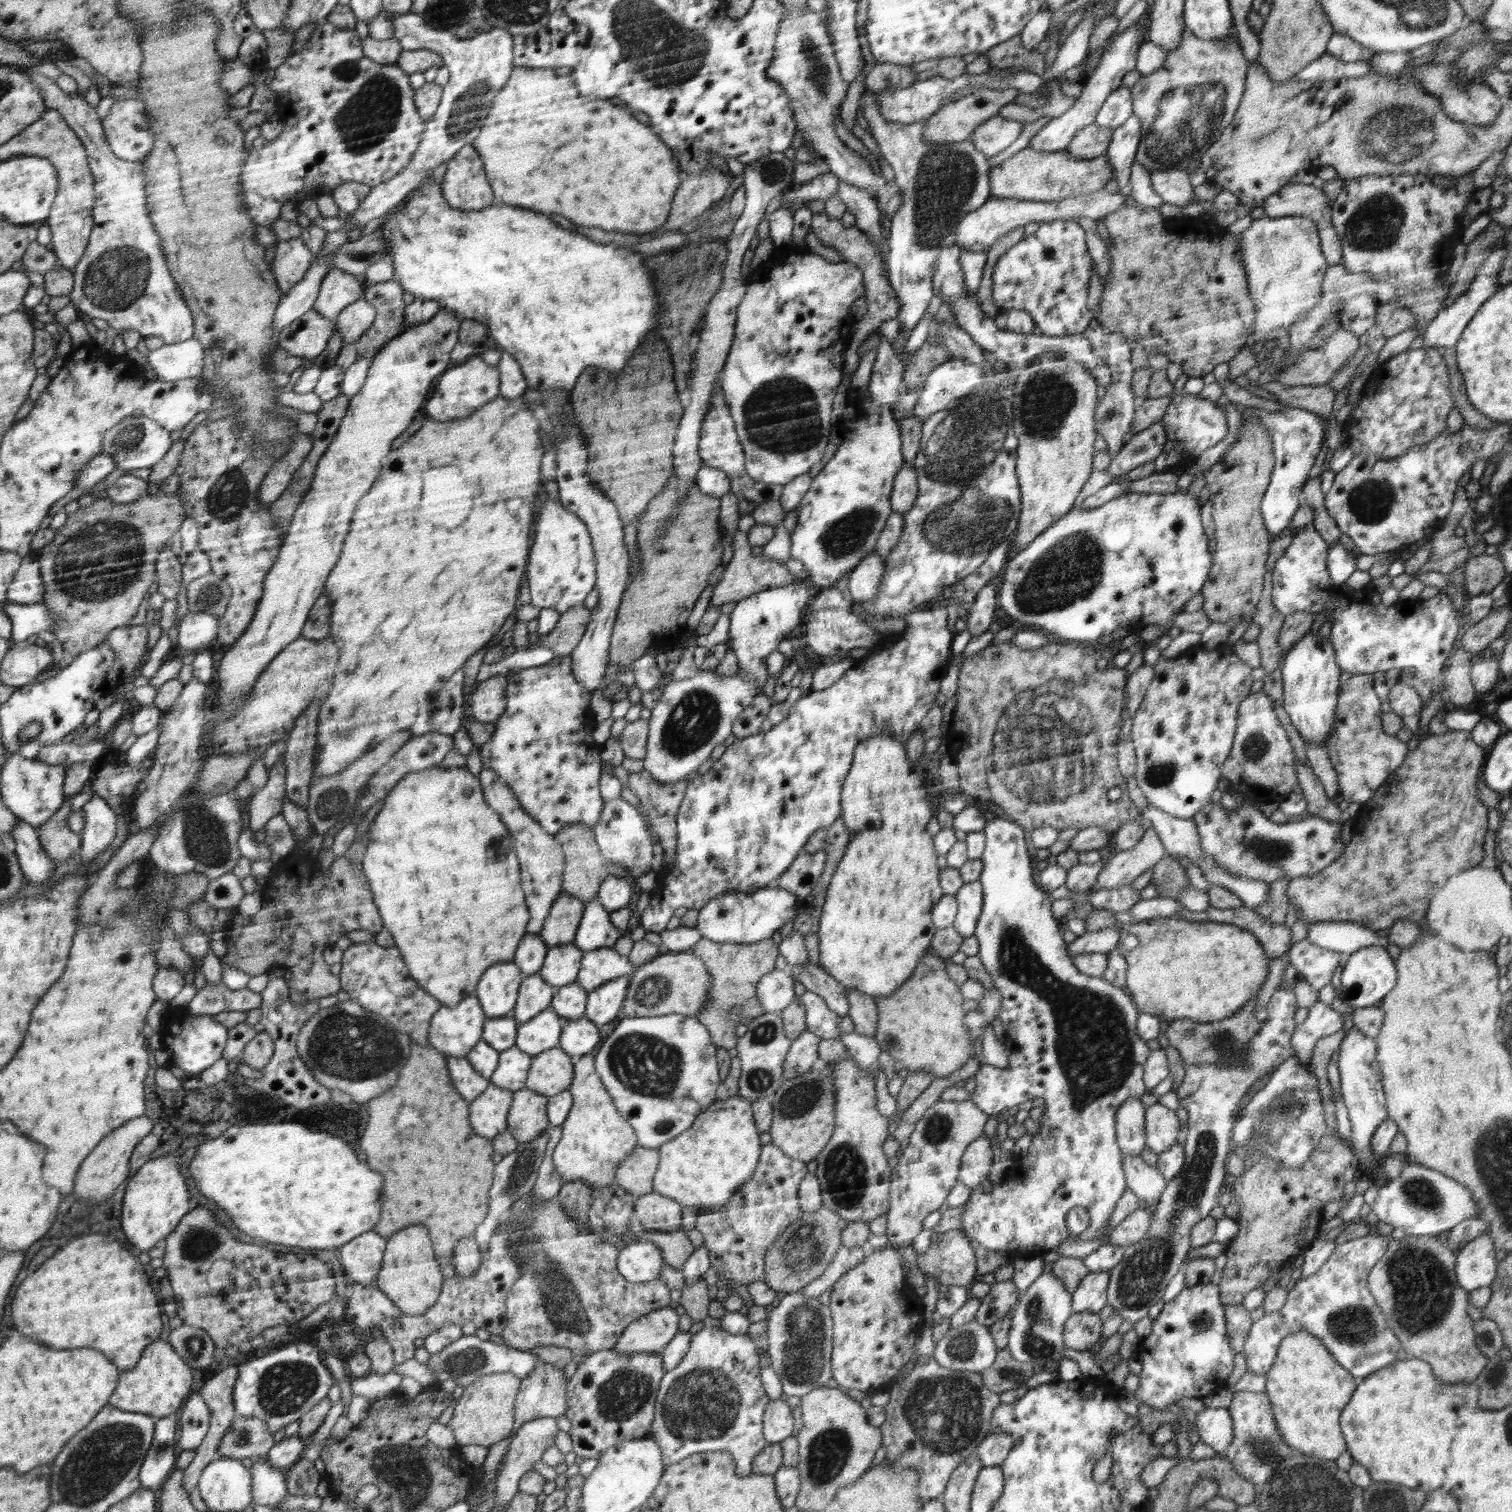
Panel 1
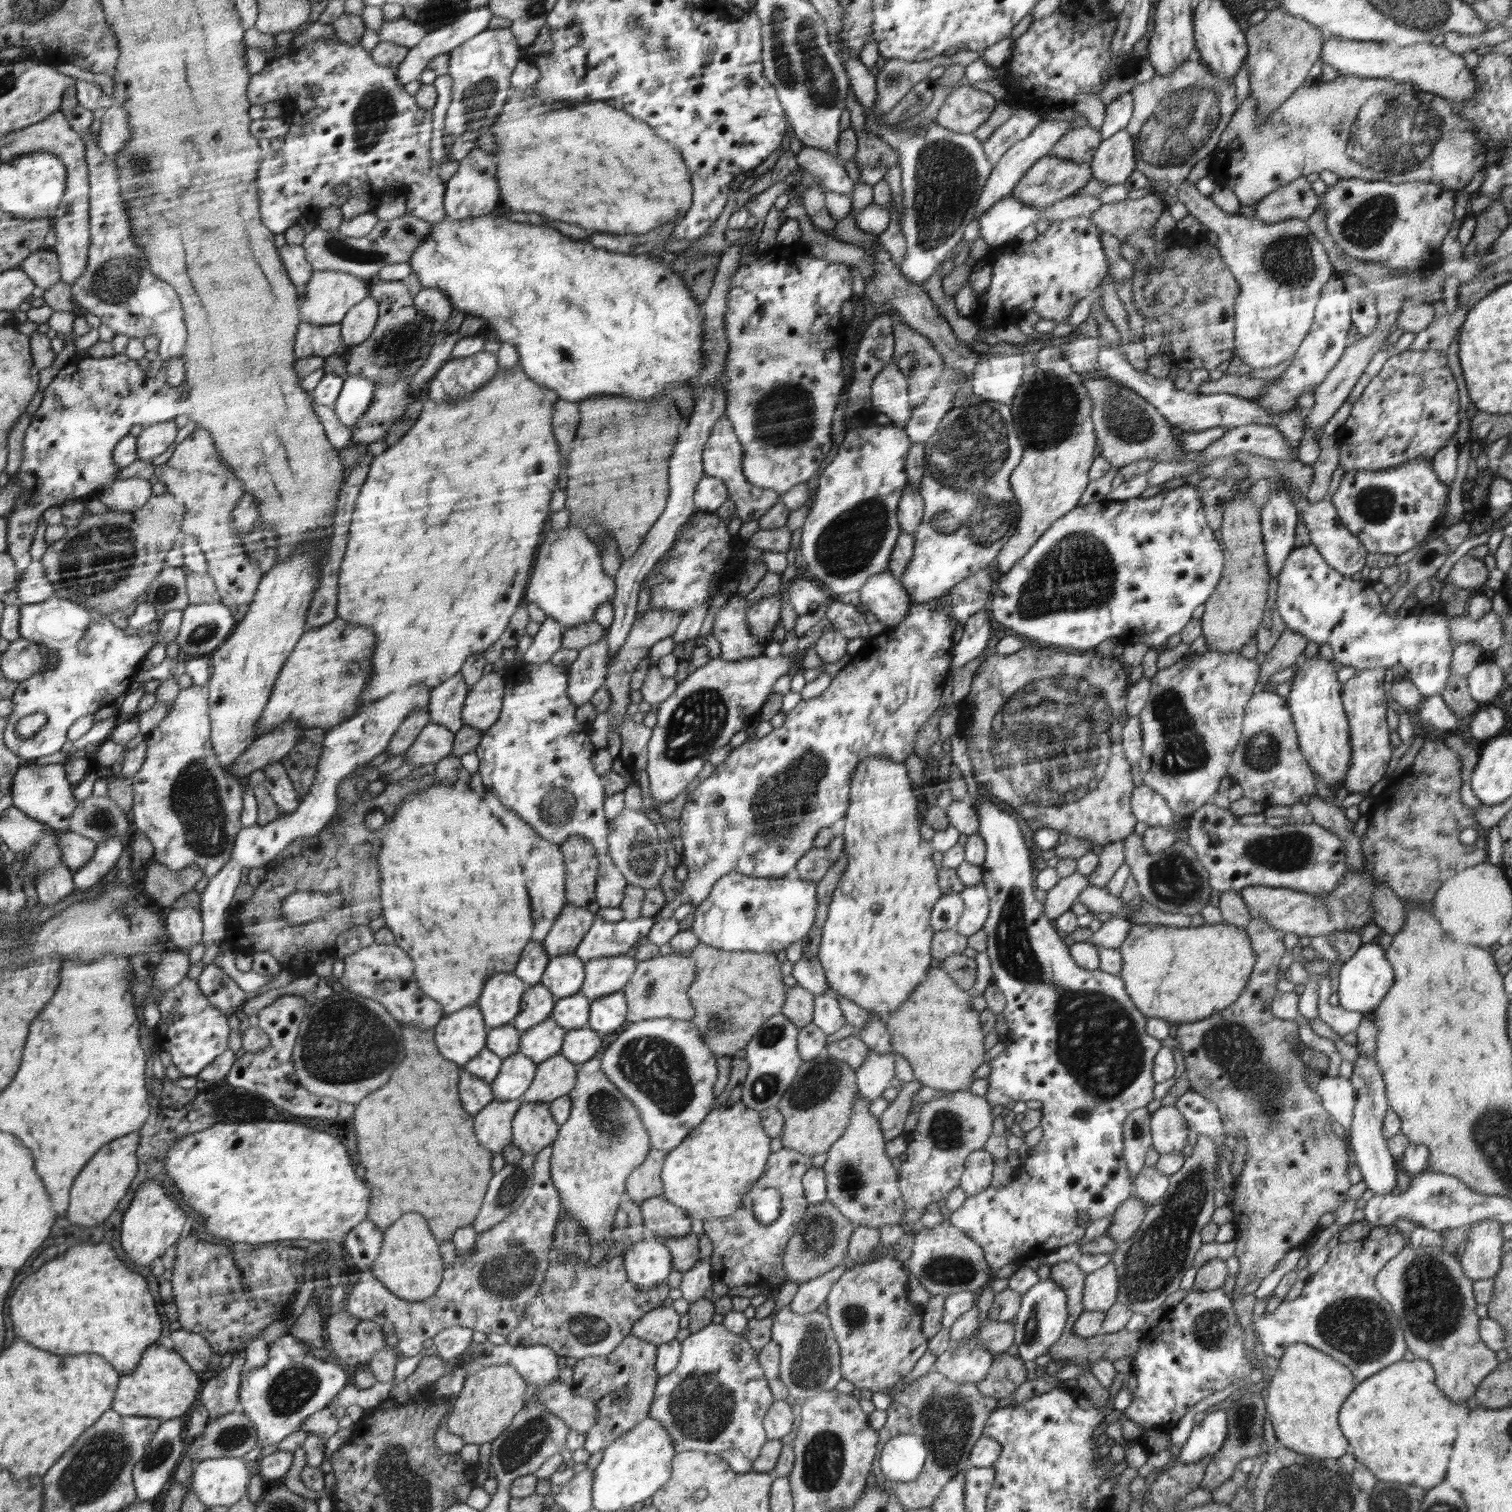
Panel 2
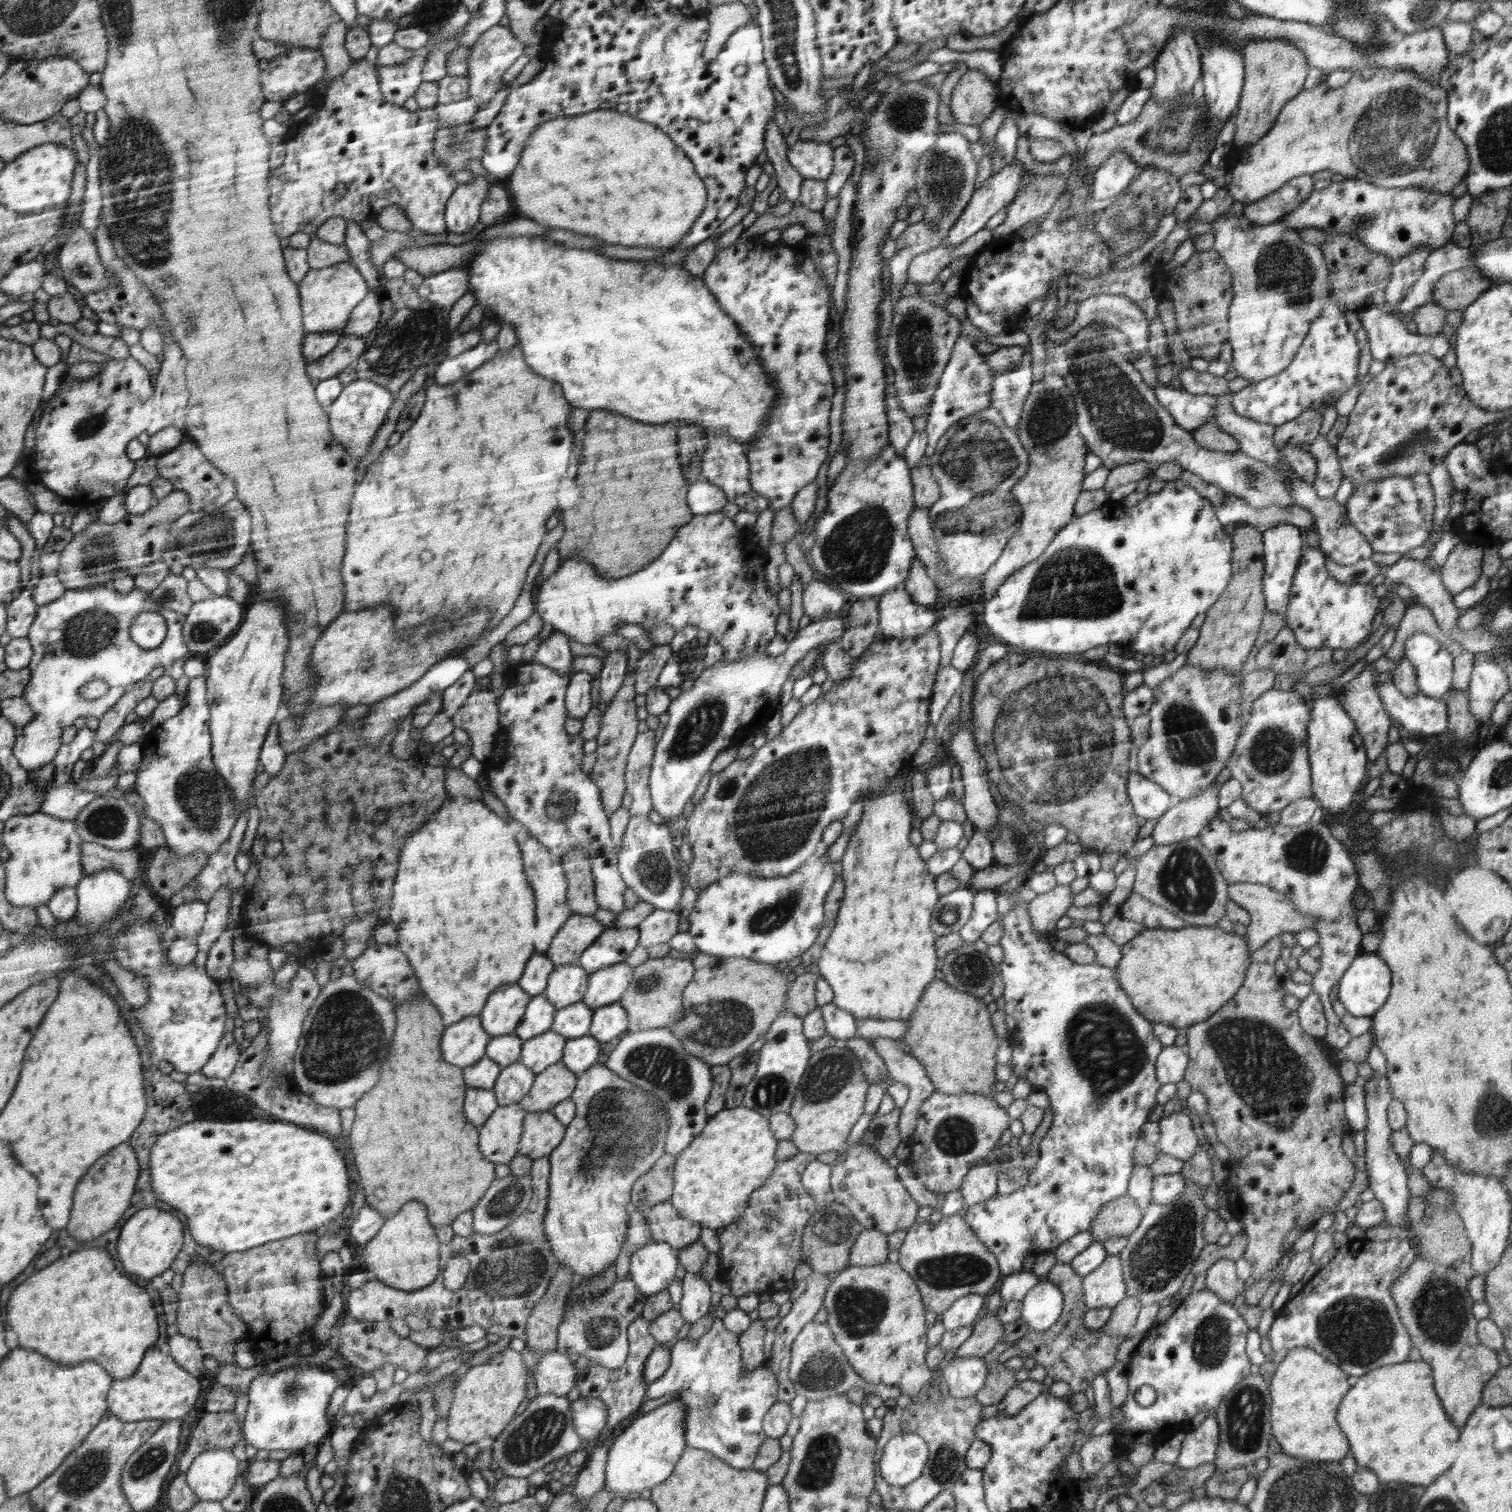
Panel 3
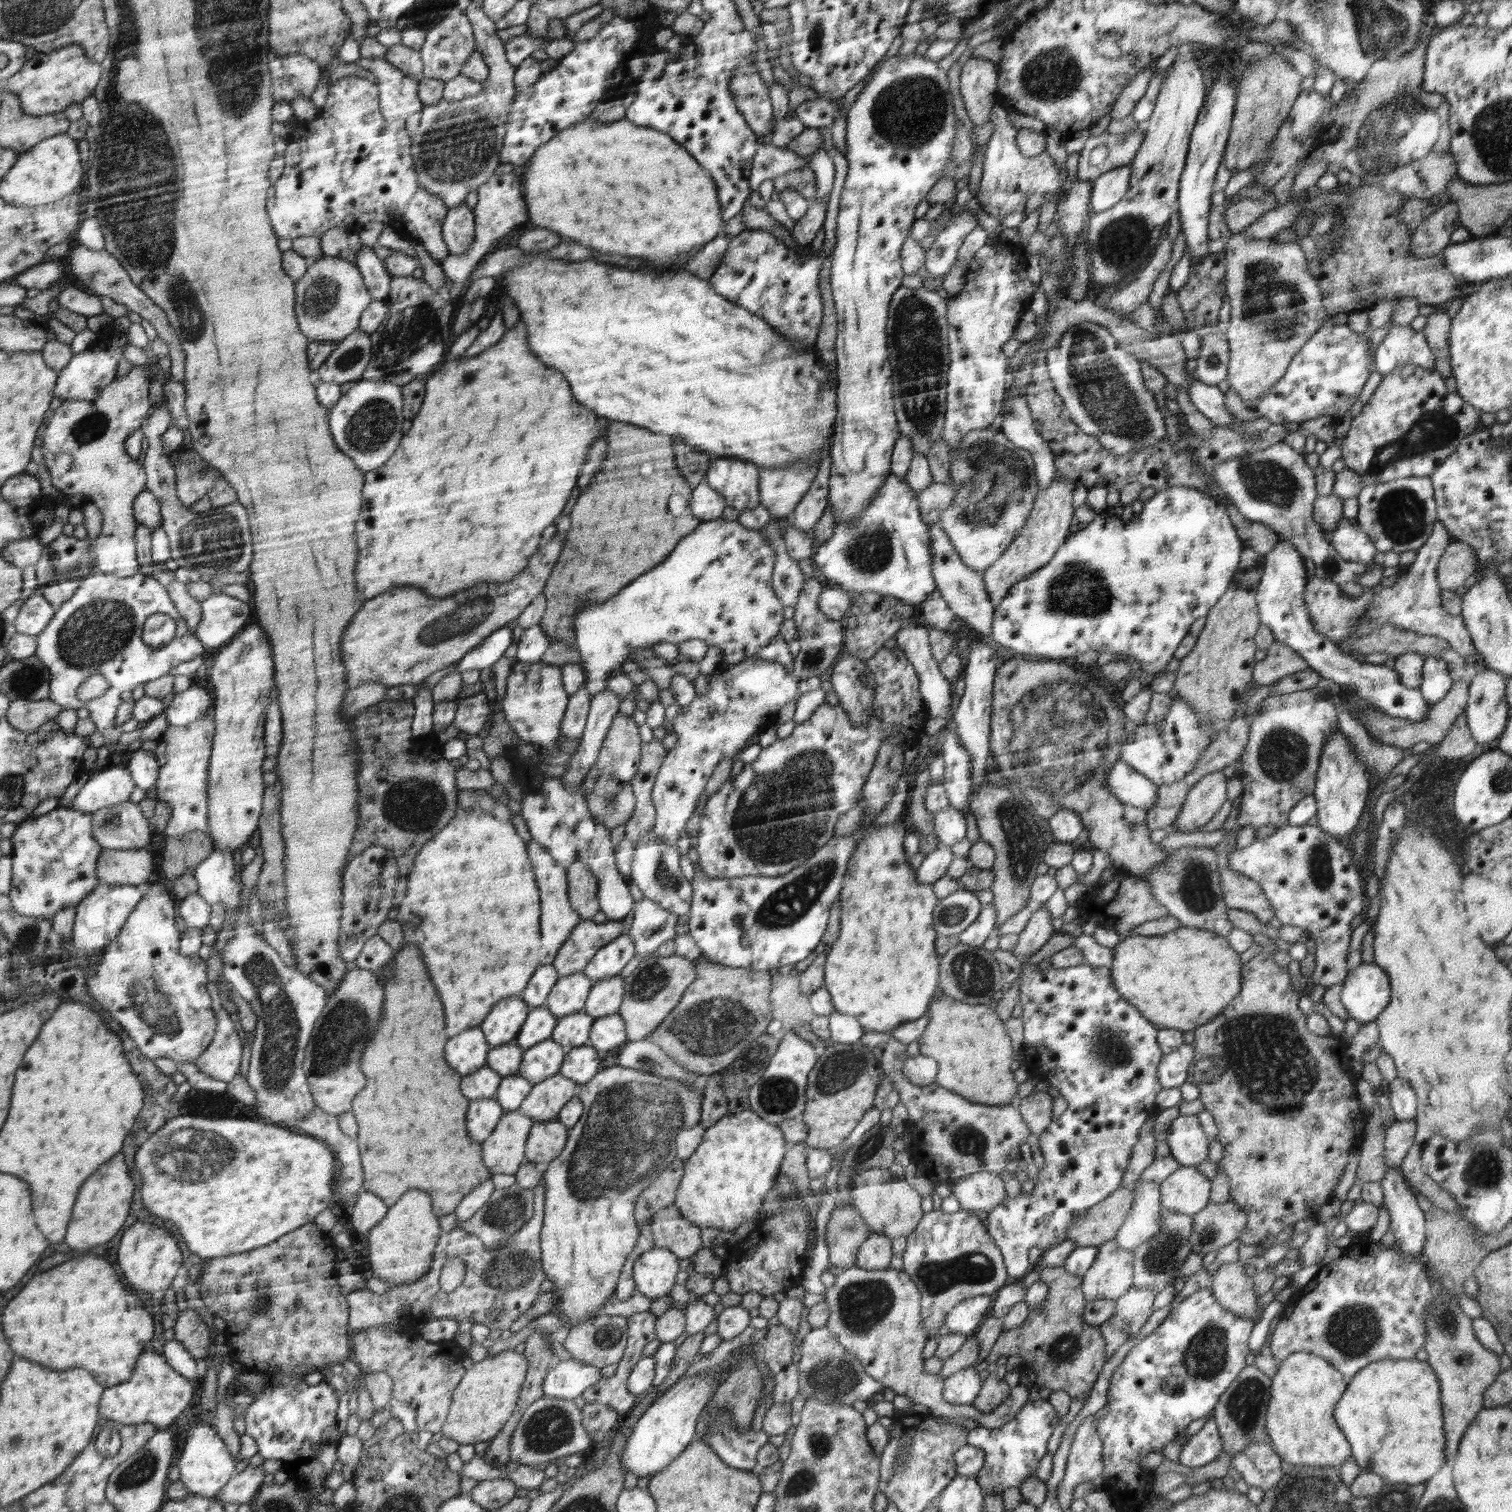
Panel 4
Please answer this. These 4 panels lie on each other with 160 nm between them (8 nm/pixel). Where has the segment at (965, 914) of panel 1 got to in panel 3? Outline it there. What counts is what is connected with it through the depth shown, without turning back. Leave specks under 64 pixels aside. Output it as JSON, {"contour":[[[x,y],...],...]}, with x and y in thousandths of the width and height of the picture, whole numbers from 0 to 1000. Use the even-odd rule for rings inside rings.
{"contour":[[[649,588],[644,589],[643,603],[634,618],[640,624],[645,624],[657,610],[660,610],[660,589]]]}

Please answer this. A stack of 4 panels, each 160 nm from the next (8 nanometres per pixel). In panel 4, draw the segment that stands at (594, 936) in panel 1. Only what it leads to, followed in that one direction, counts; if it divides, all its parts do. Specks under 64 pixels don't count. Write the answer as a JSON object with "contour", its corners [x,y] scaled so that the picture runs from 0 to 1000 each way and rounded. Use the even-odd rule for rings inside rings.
{"contour":[[[417,618],[409,619],[393,631],[393,634],[388,638],[385,644],[390,646],[393,651],[410,645],[411,640],[419,634],[420,629],[421,624]]]}

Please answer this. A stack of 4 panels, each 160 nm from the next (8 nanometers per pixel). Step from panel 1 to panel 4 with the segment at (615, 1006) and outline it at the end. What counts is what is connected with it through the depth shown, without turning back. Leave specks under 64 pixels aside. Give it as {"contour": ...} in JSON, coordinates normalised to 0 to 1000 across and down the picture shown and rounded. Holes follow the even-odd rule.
{"contour":[[[409,670],[394,673],[390,684],[390,690],[399,697],[407,690],[413,690],[414,688],[413,676]]]}

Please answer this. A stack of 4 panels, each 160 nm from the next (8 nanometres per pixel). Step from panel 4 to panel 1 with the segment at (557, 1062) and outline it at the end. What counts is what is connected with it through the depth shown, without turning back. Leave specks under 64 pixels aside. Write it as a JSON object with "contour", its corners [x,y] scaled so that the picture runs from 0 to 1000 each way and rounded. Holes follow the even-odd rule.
{"contour":[[[360,667],[357,671],[345,677],[342,685],[342,692],[351,698],[369,692],[372,675],[366,667]]]}

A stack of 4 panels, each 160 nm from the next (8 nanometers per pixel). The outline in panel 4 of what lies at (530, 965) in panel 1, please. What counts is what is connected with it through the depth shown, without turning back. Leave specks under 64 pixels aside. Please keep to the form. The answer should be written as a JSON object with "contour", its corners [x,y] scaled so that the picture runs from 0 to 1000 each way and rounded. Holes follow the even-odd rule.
{"contour":[[[365,638],[356,639],[352,644],[349,651],[345,656],[345,659],[351,667],[360,665],[362,657],[369,648],[368,642]]]}

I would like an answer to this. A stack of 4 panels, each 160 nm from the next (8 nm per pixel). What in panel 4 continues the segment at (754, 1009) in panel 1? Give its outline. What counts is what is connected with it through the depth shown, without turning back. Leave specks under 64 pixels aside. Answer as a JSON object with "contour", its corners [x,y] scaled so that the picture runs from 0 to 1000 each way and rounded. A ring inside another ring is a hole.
{"contour":[[[465,634],[464,636],[462,637],[462,648],[458,648],[462,651],[454,656],[454,661],[448,663],[448,667],[446,667],[427,687],[436,690],[454,708],[466,712],[479,708],[495,694],[497,688],[505,684],[511,675],[511,649],[508,642],[484,640]],[[474,677],[476,688],[474,687]]]}

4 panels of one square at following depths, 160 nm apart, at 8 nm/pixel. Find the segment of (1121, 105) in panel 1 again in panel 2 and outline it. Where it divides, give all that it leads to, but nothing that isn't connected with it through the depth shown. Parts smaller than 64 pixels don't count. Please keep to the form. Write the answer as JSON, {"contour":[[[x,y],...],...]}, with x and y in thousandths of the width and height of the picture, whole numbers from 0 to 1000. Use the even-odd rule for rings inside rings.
{"contour":[[[748,60],[741,62],[731,69],[730,79],[728,85],[729,93],[743,86],[748,79],[749,75],[749,63]]]}

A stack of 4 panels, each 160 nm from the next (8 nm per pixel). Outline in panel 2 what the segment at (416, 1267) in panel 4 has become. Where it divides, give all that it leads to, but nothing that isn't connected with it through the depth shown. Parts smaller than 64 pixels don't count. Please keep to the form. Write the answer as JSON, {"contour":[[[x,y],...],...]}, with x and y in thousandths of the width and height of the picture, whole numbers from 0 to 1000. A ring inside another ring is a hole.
{"contour":[[[271,802],[263,807],[263,810],[258,812],[253,817],[253,824],[250,832],[247,834],[244,843],[249,845],[258,854],[263,856],[266,860],[280,861],[290,854],[292,847],[292,832],[290,828],[290,823],[280,807],[279,803]]]}

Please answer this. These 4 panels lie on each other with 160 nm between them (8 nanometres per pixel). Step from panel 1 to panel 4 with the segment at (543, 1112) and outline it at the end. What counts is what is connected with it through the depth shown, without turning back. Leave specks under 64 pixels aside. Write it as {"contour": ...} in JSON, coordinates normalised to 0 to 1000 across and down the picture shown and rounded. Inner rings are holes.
{"contour":[[[368,740],[353,742],[347,757],[347,768],[362,770],[368,767],[376,754],[376,748]]]}

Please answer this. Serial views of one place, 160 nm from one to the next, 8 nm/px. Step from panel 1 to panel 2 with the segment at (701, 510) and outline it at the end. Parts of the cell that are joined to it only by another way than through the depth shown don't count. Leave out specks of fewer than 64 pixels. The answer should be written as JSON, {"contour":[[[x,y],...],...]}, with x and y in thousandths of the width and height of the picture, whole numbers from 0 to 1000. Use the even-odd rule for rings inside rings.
{"contour":[[[429,401],[424,409],[419,411],[413,426],[411,426],[411,428],[405,434],[405,438],[403,438],[402,447],[400,450],[399,454],[401,455],[404,462],[404,466],[402,468],[403,478],[404,479],[403,483],[407,482],[409,484],[411,479],[413,478],[414,475],[417,474],[415,472],[415,469],[414,469],[414,467],[417,466],[415,460],[417,460],[419,443],[423,441],[422,439],[423,438],[425,438],[429,434],[429,430],[432,426],[437,425],[440,421],[447,419],[451,409],[452,409],[451,405]]]}

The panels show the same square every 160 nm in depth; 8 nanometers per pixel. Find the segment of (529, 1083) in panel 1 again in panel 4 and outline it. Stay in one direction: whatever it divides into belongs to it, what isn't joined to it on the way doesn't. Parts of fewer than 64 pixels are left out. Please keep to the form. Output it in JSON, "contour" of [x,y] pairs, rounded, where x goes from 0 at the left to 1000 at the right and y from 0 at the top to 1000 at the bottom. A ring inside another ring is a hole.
{"contour":[[[369,709],[354,717],[342,735],[352,739],[353,742],[368,740],[371,733],[380,726],[380,724],[381,716]]]}

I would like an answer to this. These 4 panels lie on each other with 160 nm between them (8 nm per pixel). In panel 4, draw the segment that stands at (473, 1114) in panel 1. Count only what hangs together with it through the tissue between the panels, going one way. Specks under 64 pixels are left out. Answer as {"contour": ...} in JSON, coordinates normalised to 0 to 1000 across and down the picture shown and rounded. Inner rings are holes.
{"contour":[[[342,734],[331,739],[326,750],[319,756],[319,765],[321,772],[326,776],[341,777],[347,768],[347,757],[349,755],[353,741]]]}

